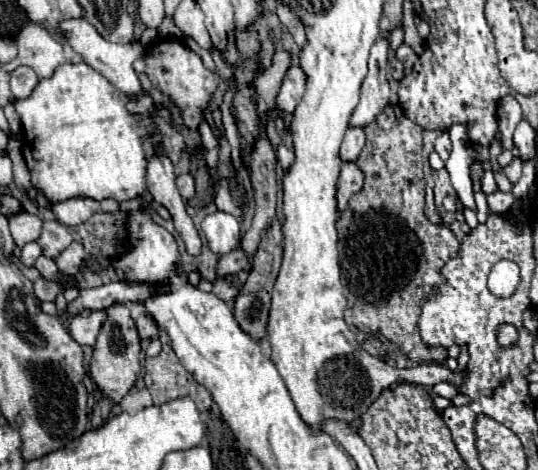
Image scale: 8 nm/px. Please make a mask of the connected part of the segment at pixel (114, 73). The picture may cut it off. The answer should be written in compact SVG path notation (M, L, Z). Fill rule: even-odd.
M78 18L78 20L64 20L62 22L62 30L66 30L66 42L68 46L86 62L90 64L94 70L98 70L110 84L116 86L118 92L122 92L128 100L126 100L126 108L130 110L130 114L140 114L140 116L152 116L154 114L154 102L150 98L148 92L144 92L134 68L132 68L132 62L136 58L142 58L144 56L144 48L140 42L128 42L128 44L114 44L114 42L108 42L104 40L96 30L94 26L90 26L84 18Z

